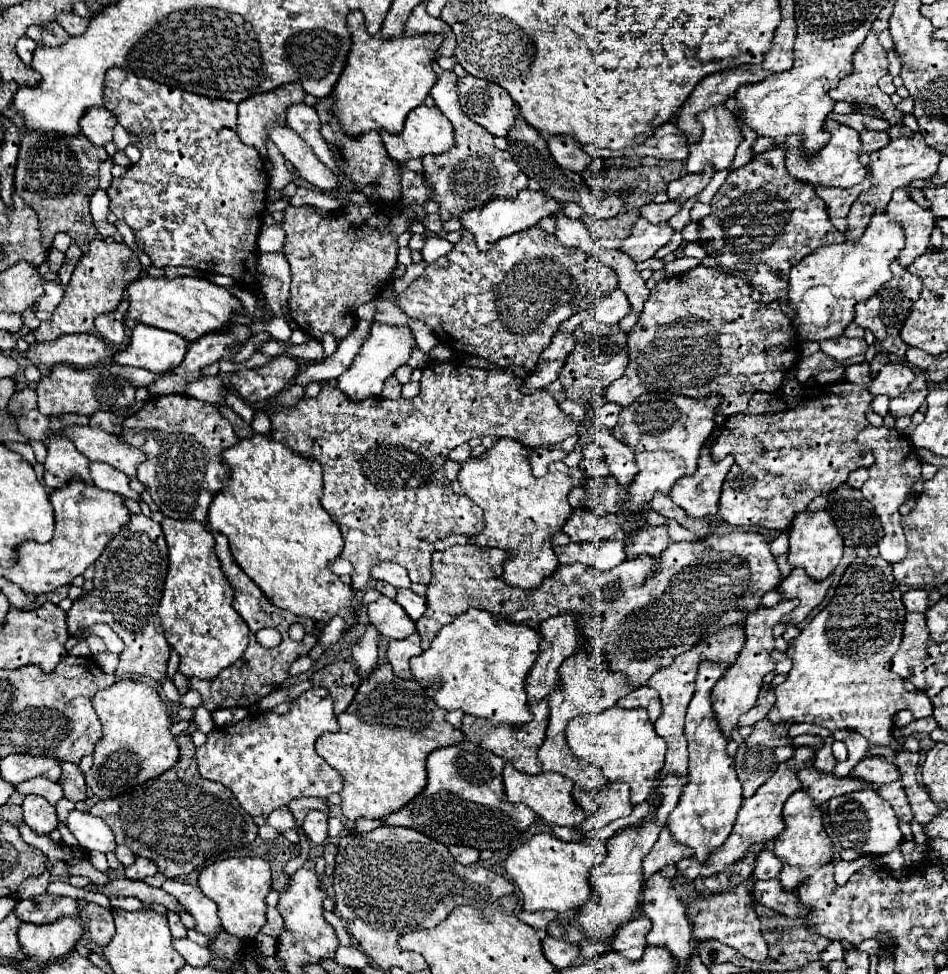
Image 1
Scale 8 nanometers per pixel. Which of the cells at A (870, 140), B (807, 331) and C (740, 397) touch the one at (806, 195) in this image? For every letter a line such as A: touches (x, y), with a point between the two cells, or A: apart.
A: apart
B: touches (801, 259)
C: touches (724, 272)

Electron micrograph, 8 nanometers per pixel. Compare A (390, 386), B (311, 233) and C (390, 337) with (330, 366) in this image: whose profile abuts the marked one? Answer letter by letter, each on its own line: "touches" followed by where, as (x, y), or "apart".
A: apart
B: touches (350, 332)
C: touches (357, 353)

